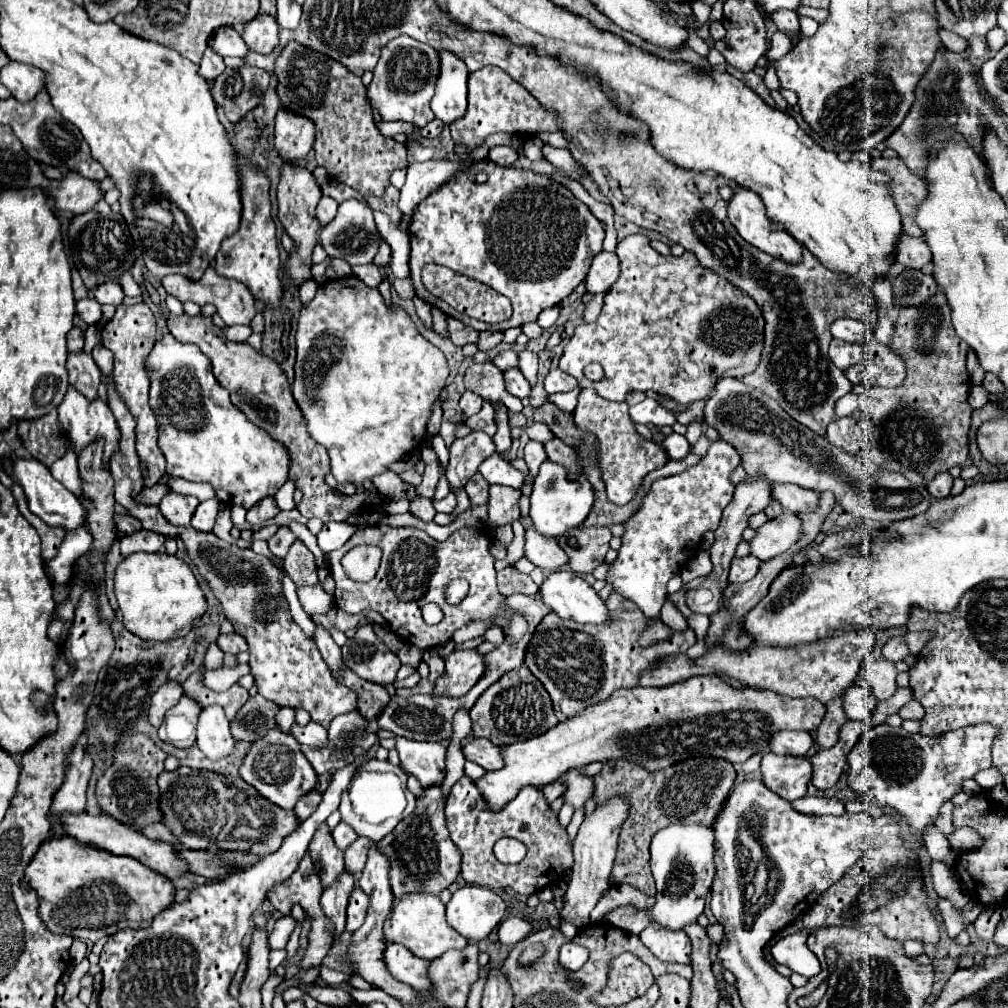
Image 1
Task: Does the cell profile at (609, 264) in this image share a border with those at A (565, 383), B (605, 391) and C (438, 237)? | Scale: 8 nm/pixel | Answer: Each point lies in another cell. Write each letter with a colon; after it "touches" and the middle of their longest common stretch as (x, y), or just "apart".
A: apart
B: touches (619, 274)
C: touches (591, 264)

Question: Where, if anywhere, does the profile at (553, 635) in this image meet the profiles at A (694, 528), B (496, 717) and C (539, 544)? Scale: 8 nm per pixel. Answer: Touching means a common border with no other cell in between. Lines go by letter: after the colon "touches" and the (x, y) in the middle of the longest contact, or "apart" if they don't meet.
A: touches (645, 624)
B: touches (542, 686)
C: apart

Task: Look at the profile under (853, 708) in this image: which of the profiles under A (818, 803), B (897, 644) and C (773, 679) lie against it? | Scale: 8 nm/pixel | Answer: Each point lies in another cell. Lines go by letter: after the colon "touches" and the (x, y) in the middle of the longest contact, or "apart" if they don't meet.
A: apart
B: apart
C: touches (846, 687)

